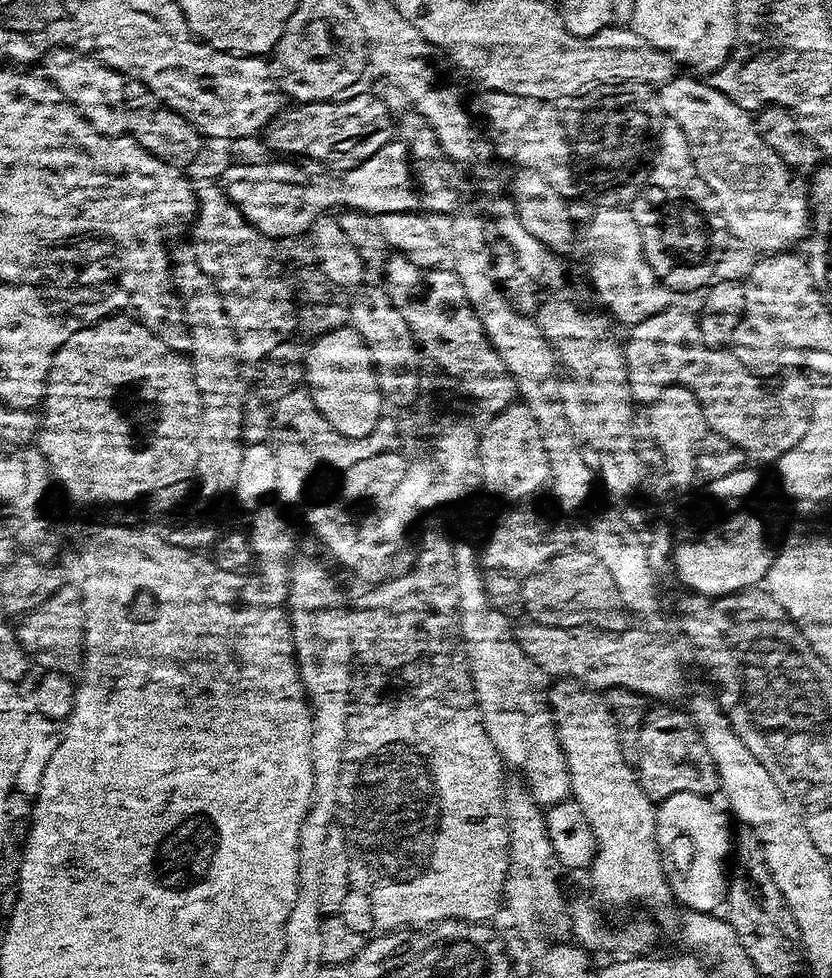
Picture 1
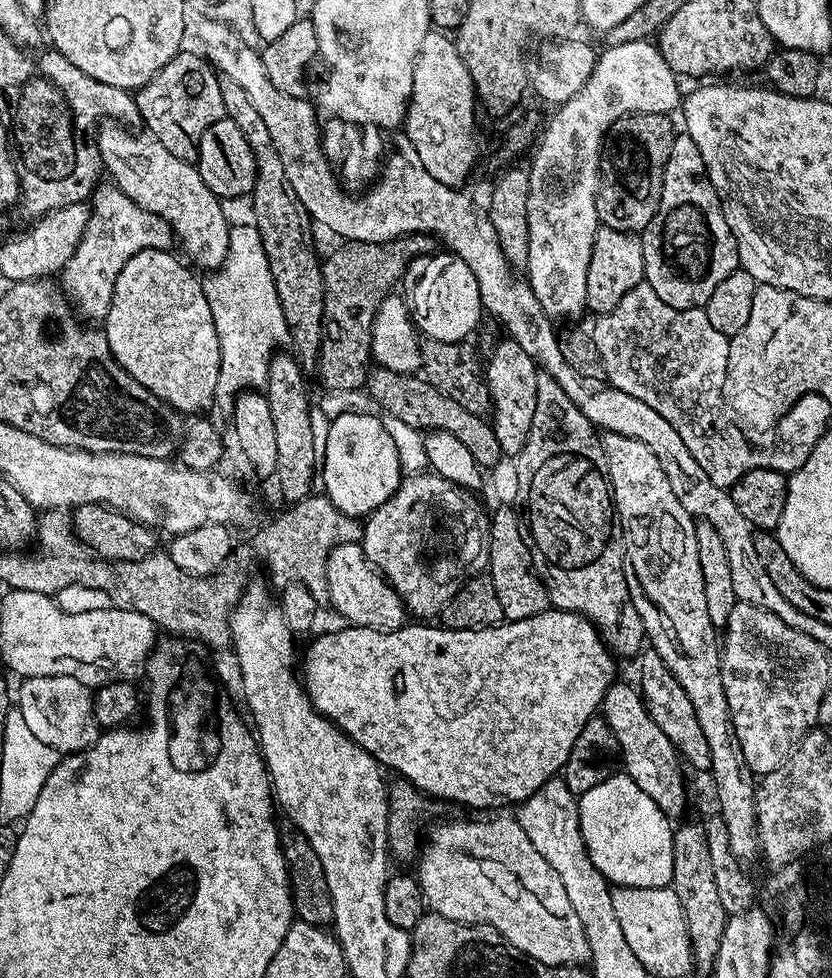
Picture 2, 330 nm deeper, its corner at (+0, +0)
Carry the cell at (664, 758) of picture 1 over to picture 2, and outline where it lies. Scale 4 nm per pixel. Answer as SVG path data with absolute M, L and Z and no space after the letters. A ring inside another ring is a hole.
M641 651L638 656L639 660L638 691L644 697L644 705L650 718L654 718L654 722L658 722L662 734L666 734L666 738L670 738L670 742L676 746L677 753L685 761L688 759L696 768L711 769L710 746L706 743L706 734L702 734L702 726L698 722L698 714L694 714L694 706L691 704L690 698L686 698L686 690L682 690L678 678L674 678L674 674L670 674L670 670L662 662L662 658L657 652Z

